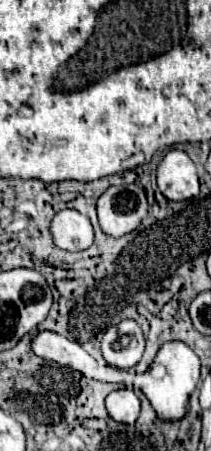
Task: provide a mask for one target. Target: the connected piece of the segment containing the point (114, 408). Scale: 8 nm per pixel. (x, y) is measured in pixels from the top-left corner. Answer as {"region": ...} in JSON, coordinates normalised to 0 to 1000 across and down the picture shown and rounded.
{"region":[[[559,863],[502,880],[502,907],[540,933],[635,938],[664,920],[664,885],[616,863]]]}

